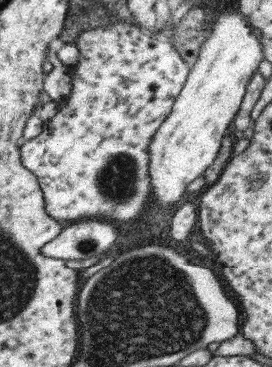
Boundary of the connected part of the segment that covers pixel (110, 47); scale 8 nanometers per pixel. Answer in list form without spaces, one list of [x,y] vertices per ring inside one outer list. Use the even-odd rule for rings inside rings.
[[[124,20],[110,23],[109,25],[100,25],[91,30],[81,33],[75,41],[80,54],[76,65],[70,67],[72,77],[72,92],[69,97],[63,99],[59,104],[60,108],[57,113],[43,122],[43,130],[37,137],[23,141],[20,147],[21,161],[29,171],[32,171],[38,179],[41,191],[45,198],[46,212],[57,218],[60,222],[67,224],[75,220],[89,218],[103,218],[111,222],[125,223],[129,225],[129,233],[135,235],[133,229],[133,221],[145,207],[150,193],[150,177],[149,177],[149,150],[148,145],[152,140],[157,128],[163,123],[163,120],[172,110],[176,97],[180,94],[182,87],[185,85],[190,69],[185,65],[184,59],[169,41],[158,40],[157,38],[145,33],[137,25],[126,22]]]

